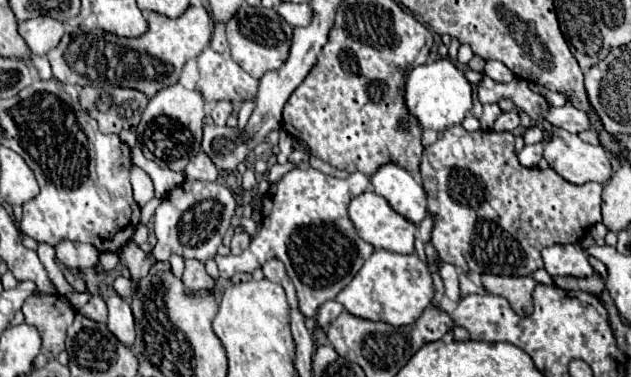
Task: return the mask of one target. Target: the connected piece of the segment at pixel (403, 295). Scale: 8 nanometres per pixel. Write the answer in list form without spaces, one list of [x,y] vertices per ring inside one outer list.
[[[385,249],[373,251],[373,255],[363,263],[361,271],[353,277],[353,281],[335,297],[343,305],[347,313],[353,317],[383,321],[389,325],[411,325],[417,317],[431,305],[433,299],[433,281],[429,267],[413,253],[399,255]]]

